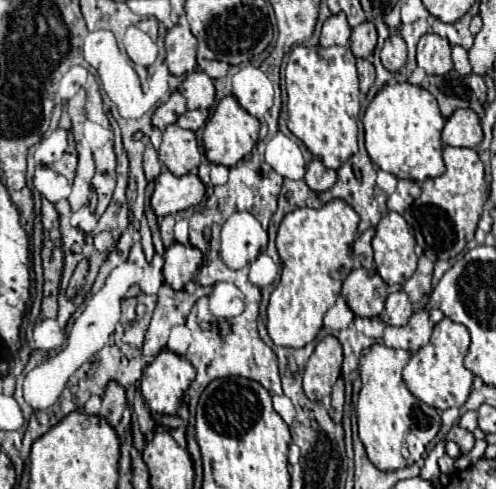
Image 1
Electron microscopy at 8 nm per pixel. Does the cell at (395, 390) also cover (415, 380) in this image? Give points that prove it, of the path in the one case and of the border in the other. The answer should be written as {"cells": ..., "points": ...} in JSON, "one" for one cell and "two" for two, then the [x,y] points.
{"cells":"two","points":[[411,353],[410,361],[402,372],[406,388],[418,400],[421,400],[428,406],[437,408],[441,412]]}

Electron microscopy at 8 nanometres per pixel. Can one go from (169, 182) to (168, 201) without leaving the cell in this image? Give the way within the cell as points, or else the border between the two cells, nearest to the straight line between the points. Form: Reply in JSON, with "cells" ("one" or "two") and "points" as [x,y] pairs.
{"cells":"one","points":[[176,192]]}

